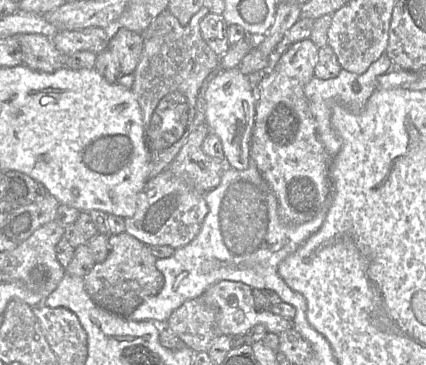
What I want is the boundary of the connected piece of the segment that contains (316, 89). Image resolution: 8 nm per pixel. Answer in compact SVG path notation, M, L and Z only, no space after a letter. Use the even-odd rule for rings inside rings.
M384 52L365 72L361 74L349 72L342 68L336 78L322 80L313 77L310 82L306 84L304 94L308 101L309 108L316 120L318 137L323 143L329 155L329 159L335 157L340 150L340 140L331 124L333 107L335 105L341 105L352 113L360 113L373 93L377 85L377 80L391 69L393 69L393 62L387 52Z

